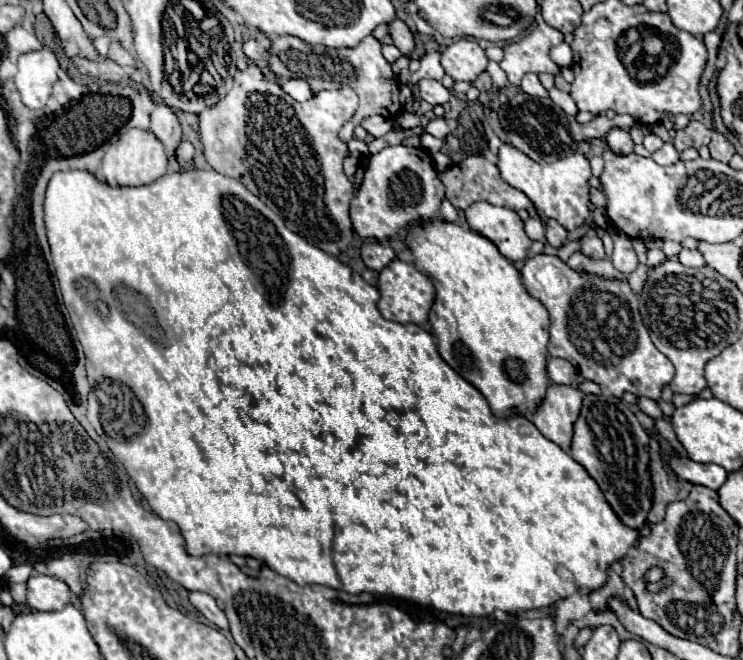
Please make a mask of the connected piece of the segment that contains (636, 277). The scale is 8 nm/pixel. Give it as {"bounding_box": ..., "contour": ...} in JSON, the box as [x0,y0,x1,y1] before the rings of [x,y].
{"bounding_box":[628,264,649,293],"contour":[[[639,264],[637,269],[628,277],[628,283],[635,293],[639,293],[645,284],[649,268],[646,264]]]}

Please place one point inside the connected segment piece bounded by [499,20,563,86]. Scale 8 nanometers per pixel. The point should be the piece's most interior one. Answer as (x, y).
(531, 54)

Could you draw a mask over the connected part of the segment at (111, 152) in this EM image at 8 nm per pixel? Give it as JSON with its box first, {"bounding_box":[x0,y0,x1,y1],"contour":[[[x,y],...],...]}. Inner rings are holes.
{"bounding_box":[99,130,167,186],"contour":[[[127,130],[109,146],[103,156],[99,178],[109,186],[143,186],[151,184],[167,172],[165,148],[147,130]]]}

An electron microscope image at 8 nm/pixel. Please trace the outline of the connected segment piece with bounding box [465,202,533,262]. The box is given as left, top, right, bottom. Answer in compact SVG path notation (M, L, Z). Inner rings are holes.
M475 202L465 210L471 230L489 238L511 262L525 260L533 240L523 230L523 220L515 210L499 208L489 202Z

